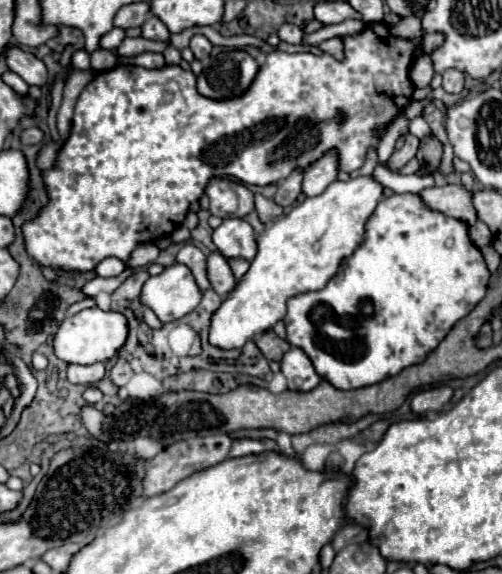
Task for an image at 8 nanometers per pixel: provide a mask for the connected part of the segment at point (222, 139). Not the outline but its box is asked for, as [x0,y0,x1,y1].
[22,21,444,271]

